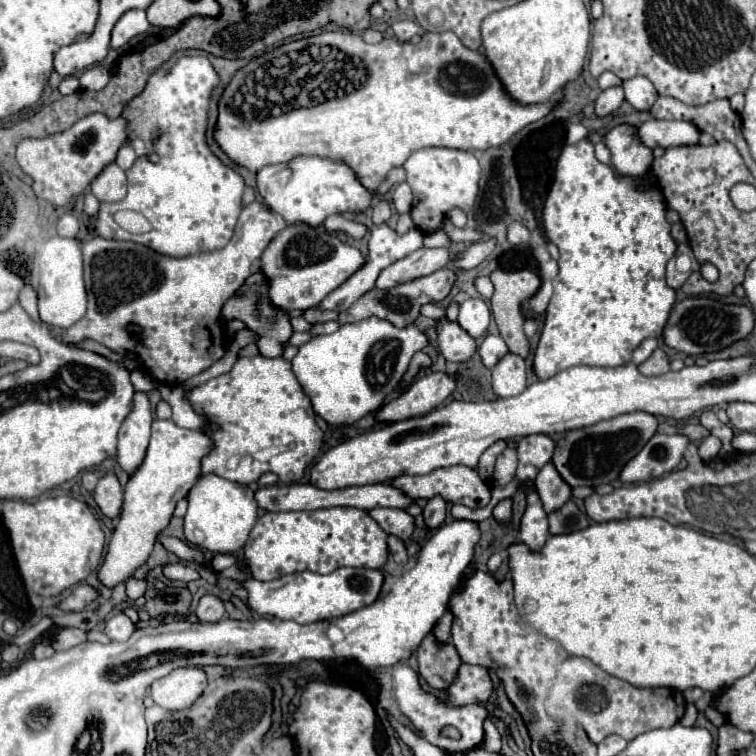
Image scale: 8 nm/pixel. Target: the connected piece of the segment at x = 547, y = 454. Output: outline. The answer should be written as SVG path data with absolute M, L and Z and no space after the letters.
M543 434L525 436L517 442L517 452L519 452L517 478L535 480L539 470L551 460L551 456L555 452L555 442Z

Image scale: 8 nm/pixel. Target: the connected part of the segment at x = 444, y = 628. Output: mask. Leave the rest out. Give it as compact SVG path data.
M447 610L447 612L441 616L441 620L435 624L435 628L433 628L433 636L437 638L437 644L439 644L439 646L449 644L451 624L453 624L453 614L451 614L451 610Z

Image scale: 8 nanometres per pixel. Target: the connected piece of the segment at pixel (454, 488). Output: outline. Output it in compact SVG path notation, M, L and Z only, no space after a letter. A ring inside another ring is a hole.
M469 466L437 468L429 476L401 476L393 480L393 486L405 490L413 500L439 494L451 504L469 508L483 508L491 498L489 486Z

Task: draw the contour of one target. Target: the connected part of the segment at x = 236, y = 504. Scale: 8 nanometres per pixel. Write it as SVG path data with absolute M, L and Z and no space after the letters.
M207 474L197 480L189 492L189 508L185 514L185 538L209 552L233 554L241 550L249 538L253 524L257 522L257 502L249 486L229 482L221 476Z

